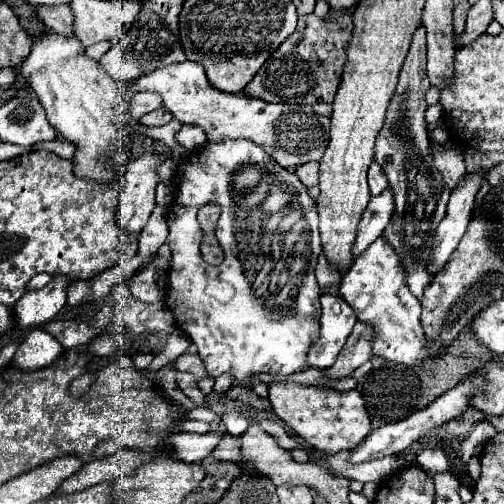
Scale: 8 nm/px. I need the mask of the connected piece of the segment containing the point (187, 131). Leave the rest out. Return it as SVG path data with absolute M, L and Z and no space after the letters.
M183 124L181 130L175 134L175 140L177 140L179 146L183 146L187 150L195 150L195 148L201 148L207 142L207 136L205 136L205 132L201 132L201 128Z

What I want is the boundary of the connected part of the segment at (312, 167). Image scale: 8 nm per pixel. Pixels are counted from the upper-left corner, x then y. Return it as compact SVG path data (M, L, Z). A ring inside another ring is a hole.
M307 162L307 164L303 164L303 166L299 166L299 168L295 170L295 174L299 176L299 180L301 180L307 188L317 186L317 182L319 182L319 162Z

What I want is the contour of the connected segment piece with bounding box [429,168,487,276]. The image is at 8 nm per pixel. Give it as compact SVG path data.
M479 168L467 174L467 180L463 180L457 188L453 188L445 218L437 226L433 240L433 262L429 264L431 276L435 276L445 266L445 262L457 248L459 240L463 238L471 220L471 212L475 208L475 196L485 180L487 180L487 170Z

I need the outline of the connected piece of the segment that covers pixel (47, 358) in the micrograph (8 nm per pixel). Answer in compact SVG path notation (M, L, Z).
M33 328L25 334L17 352L11 360L11 366L21 370L41 370L47 368L53 360L63 354L63 346L45 330Z

